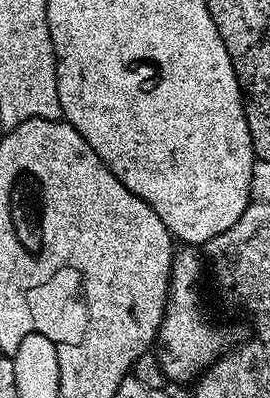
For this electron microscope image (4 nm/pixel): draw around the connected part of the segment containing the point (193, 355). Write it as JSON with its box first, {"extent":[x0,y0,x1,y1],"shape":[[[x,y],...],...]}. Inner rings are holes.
{"extent":[157,246,225,381],"shape":[[[183,246],[178,249],[171,263],[171,288],[167,291],[167,309],[159,327],[157,352],[159,348],[159,364],[163,372],[171,380],[194,381],[196,377],[207,371],[225,351],[223,332],[214,328],[203,317],[199,309],[199,292],[195,287],[199,284],[199,271],[204,271],[205,264],[194,247]]]}

